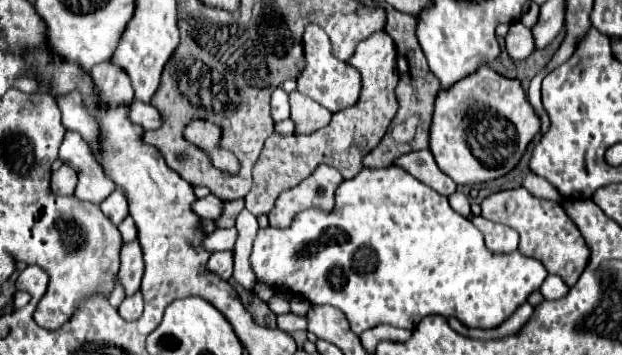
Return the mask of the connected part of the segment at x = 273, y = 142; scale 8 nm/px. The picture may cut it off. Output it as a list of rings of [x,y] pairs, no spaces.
[[[375,32],[365,42],[361,42],[355,54],[349,58],[349,64],[353,64],[363,78],[361,98],[355,106],[335,112],[331,122],[313,134],[307,136],[271,134],[267,138],[263,152],[253,166],[253,188],[245,196],[245,208],[253,216],[263,216],[263,214],[269,216],[277,196],[283,190],[289,190],[299,182],[303,182],[305,178],[309,178],[313,170],[321,164],[337,168],[345,180],[355,178],[355,174],[361,172],[365,154],[369,154],[381,142],[399,108],[395,96],[395,86],[399,82],[395,62],[397,62],[397,54],[395,54],[393,38],[387,32]]]

